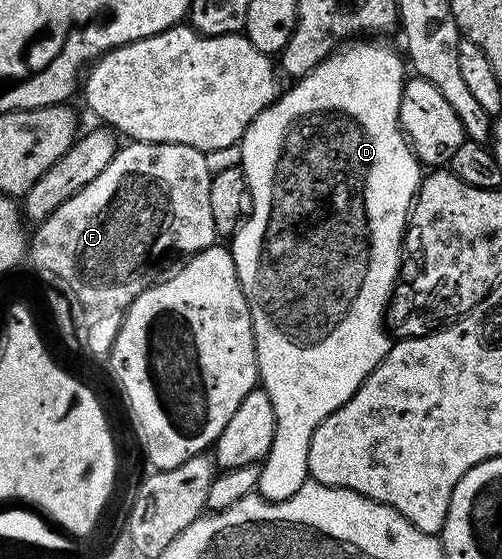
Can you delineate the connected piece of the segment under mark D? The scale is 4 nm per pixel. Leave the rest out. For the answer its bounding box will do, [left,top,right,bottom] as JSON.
[232,42,424,500]

